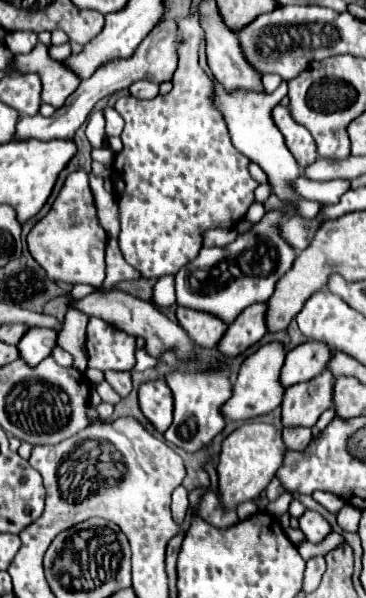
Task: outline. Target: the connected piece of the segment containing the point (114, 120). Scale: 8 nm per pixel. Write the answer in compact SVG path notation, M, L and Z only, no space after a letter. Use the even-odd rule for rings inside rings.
M110 106L104 110L104 116L106 116L106 136L108 138L120 136L122 134L122 128L124 128L122 116L114 108L110 108Z

